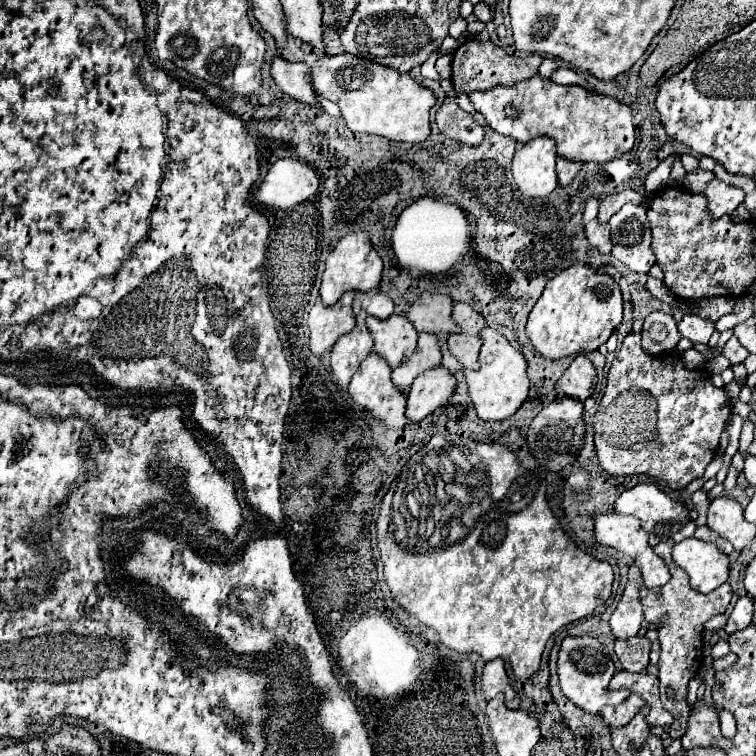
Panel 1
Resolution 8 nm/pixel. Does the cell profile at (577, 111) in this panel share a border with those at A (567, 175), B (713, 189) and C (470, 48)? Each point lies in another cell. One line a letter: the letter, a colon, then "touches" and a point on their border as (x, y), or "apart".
A: touches (571, 159)
B: apart
C: touches (502, 84)

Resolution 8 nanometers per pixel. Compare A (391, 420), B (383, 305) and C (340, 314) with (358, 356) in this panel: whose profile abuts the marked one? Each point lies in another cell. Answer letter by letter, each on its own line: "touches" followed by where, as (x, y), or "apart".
A: touches (357, 369)
B: touches (362, 311)
C: touches (345, 333)

